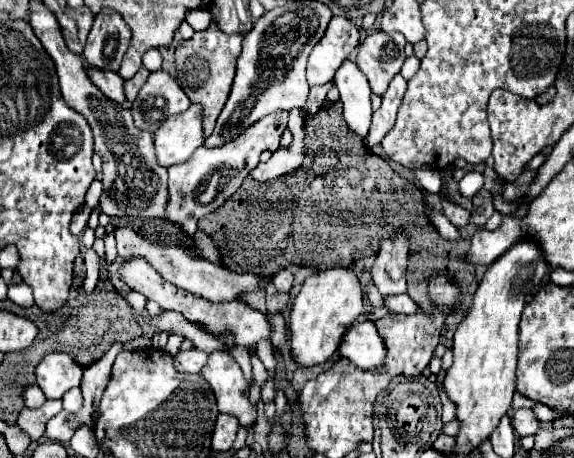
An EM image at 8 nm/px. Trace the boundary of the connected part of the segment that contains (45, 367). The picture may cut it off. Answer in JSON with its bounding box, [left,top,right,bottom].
[37,352,83,398]

